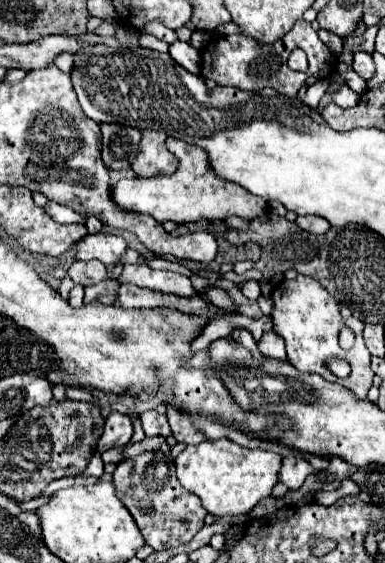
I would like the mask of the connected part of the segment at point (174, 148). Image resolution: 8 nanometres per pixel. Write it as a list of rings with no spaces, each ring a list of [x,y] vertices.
[[[169,137],[167,148],[179,160],[179,171],[173,175],[159,175],[151,179],[141,179],[141,177],[129,177],[121,179],[113,187],[113,199],[115,203],[121,205],[121,209],[137,211],[155,217],[159,223],[165,221],[175,221],[175,223],[191,223],[199,219],[209,219],[209,221],[223,221],[231,215],[243,217],[243,219],[253,219],[265,213],[267,201],[261,197],[251,195],[247,189],[223,181],[211,173],[207,153],[195,145],[187,145],[179,139]]]

